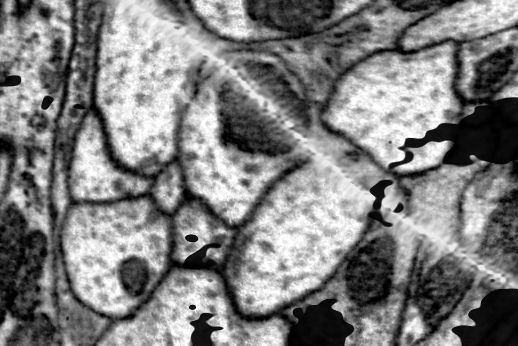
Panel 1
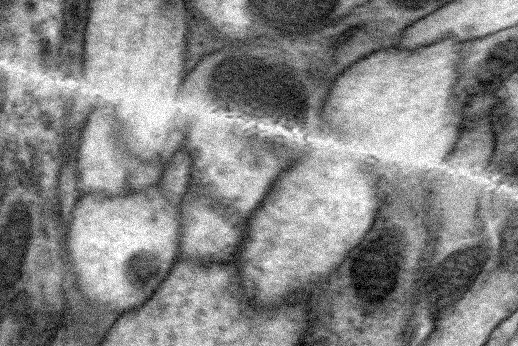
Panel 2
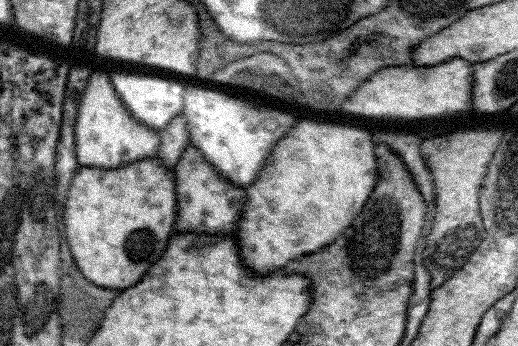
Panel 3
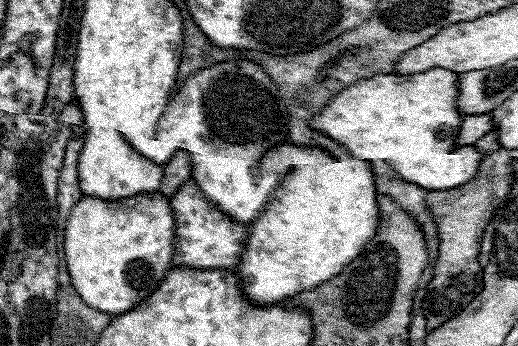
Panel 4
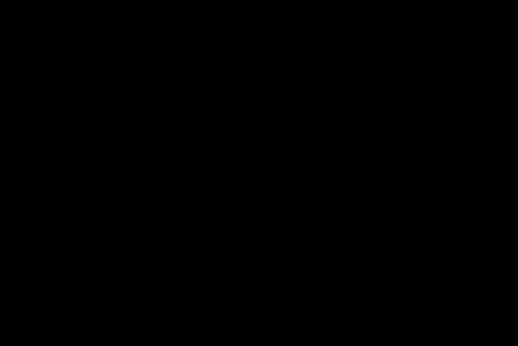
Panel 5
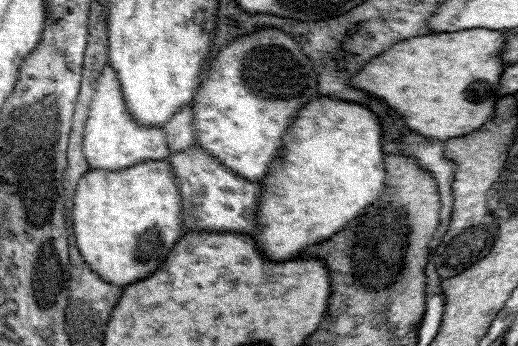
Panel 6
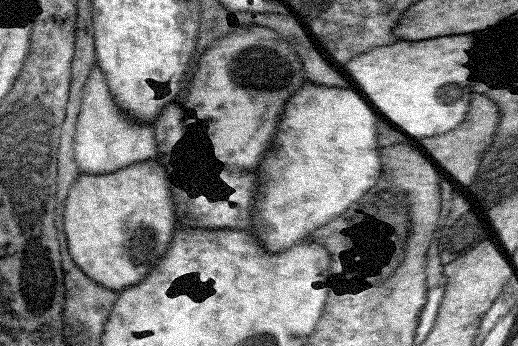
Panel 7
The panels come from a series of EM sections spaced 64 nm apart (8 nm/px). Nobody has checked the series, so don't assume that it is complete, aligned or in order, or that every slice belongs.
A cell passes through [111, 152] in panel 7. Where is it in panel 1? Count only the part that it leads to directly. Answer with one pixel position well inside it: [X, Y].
[96, 177]

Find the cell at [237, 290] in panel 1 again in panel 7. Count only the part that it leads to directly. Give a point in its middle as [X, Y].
[326, 153]

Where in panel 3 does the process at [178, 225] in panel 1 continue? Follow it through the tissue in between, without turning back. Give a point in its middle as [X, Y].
[205, 204]

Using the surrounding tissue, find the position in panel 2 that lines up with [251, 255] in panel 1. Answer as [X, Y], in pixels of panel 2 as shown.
[254, 254]

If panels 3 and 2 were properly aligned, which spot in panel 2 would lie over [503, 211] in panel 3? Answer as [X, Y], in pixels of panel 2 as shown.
[510, 230]

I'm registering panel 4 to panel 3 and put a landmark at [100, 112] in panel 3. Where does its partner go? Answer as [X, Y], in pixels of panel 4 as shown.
[100, 153]

